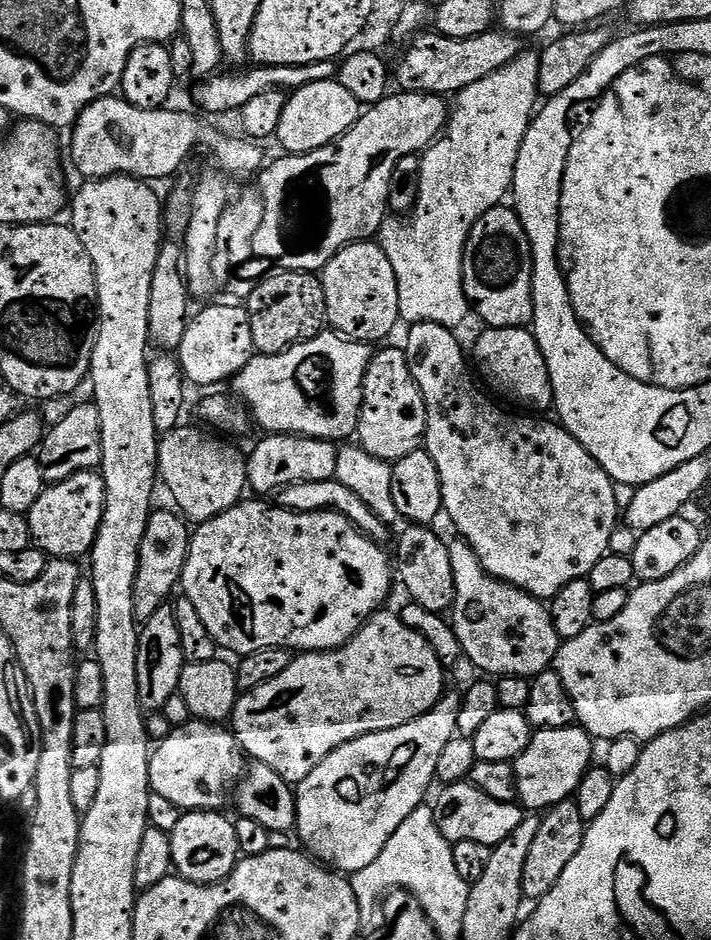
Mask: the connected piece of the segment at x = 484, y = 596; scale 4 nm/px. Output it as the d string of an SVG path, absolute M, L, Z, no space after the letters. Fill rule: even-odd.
M459 542L460 544L452 544L449 547L450 558L450 570L453 571L453 590L455 596L452 599L452 607L450 609L450 623L453 630L453 634L457 636L457 640L460 643L460 651L476 668L481 668L481 673L487 674L492 678L503 678L506 676L523 676L525 678L535 678L539 672L547 672L553 667L556 651L561 646L560 635L554 630L554 622L552 621L551 611L541 601L537 600L535 596L531 596L529 592L523 592L520 588L514 588L510 584L505 584L502 580L496 580L492 576L488 575L484 571L484 567L480 565L480 559L478 559L472 552L472 547L467 542Z

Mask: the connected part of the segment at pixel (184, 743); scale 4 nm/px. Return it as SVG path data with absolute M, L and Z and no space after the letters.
M193 719L191 723L184 724L181 728L173 727L168 736L152 748L150 778L148 779L151 791L155 795L166 798L173 806L181 810L223 809L223 804L227 800L229 803L234 789L239 785L246 771L245 753L237 744L235 735L227 727L198 719Z

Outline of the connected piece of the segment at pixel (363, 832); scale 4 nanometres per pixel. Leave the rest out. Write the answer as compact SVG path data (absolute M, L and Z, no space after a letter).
M445 694L429 712L406 722L406 726L371 732L338 746L338 750L330 753L302 783L295 785L296 828L300 831L301 842L305 844L303 847L319 863L340 874L353 874L378 858L398 826L425 803L424 795L436 780L438 758L457 735L460 702L459 695Z

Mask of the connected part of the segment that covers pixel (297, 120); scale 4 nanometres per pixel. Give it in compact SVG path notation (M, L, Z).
M339 79L307 84L295 89L285 99L275 139L280 140L285 153L313 152L340 139L340 135L350 130L350 126L354 126L361 111L362 106L358 98L354 98L354 94L350 94L350 90L346 90L346 86L342 86Z

